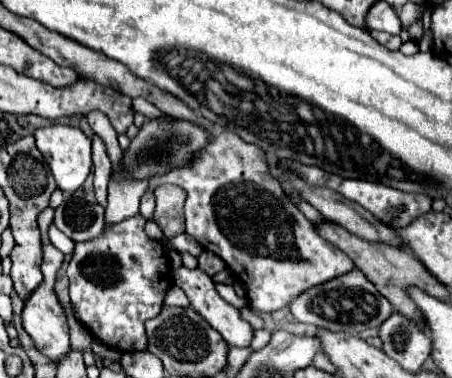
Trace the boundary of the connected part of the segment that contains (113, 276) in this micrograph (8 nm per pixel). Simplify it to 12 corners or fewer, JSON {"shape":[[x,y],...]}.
{"shape":[[136,214],[76,244],[76,318],[118,352],[146,350],[168,250]]}

